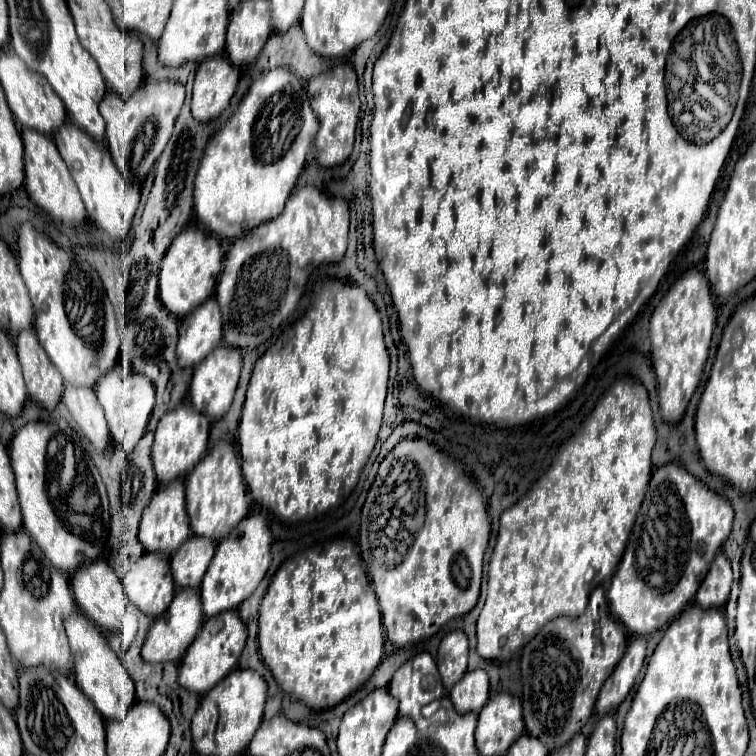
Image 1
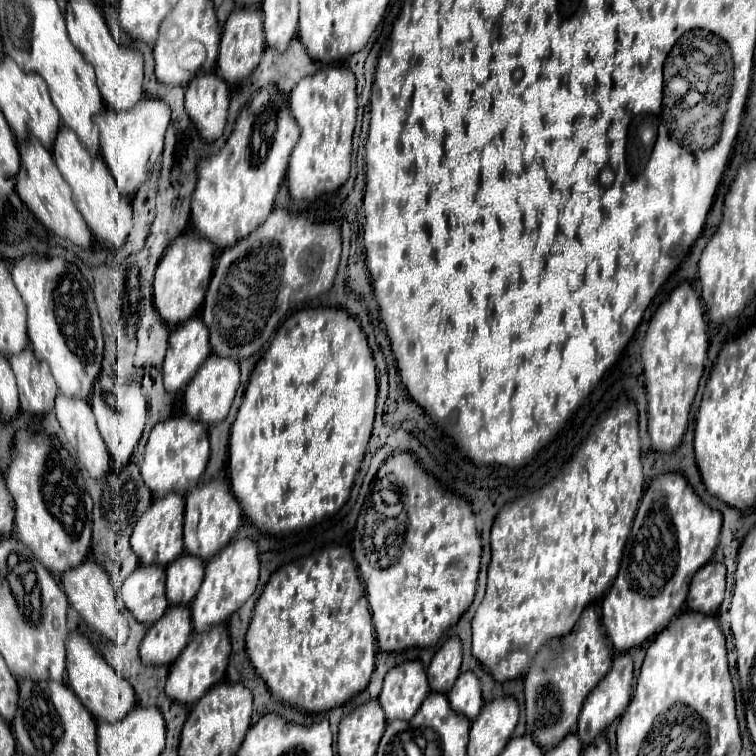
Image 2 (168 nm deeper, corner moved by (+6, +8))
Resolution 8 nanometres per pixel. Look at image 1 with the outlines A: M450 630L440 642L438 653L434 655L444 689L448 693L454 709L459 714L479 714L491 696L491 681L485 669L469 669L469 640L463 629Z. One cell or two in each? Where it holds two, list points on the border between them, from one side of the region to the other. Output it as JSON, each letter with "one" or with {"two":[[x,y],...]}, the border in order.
{"A":{"two":[[468,668],[459,680],[447,692]]}}

